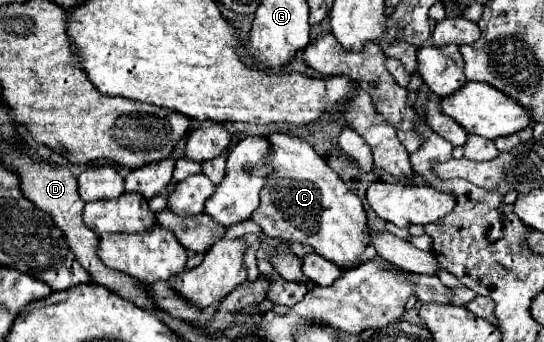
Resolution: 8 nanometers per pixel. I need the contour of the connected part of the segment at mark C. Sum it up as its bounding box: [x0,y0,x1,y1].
[252,134,370,268]

